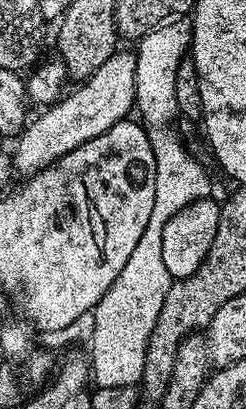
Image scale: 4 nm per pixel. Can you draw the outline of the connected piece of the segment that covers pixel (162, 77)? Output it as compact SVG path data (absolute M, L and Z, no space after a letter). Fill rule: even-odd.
M177 18L159 24L150 34L140 37L134 48L136 57L135 111L144 115L143 127L154 150L154 210L150 222L134 246L134 254L122 266L122 274L114 278L110 290L102 294L90 313L92 320L92 356L90 380L96 388L130 388L139 385L145 365L147 339L162 310L163 299L173 282L162 263L162 226L174 218L187 204L207 200L213 195L208 172L192 157L192 152L176 137L172 123L178 120L175 78L181 59L192 47L192 21Z

